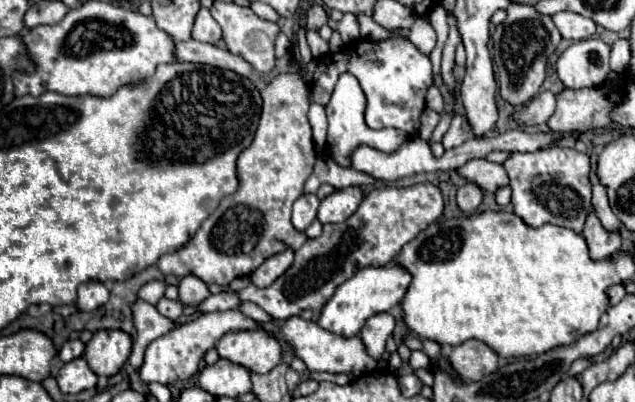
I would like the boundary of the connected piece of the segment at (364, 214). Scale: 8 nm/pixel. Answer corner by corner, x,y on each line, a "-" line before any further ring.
424,183
424,185
414,185
414,187
386,187
380,191
372,191
370,195
364,197
364,201
360,203
358,211
348,217
348,221
344,223
336,223
336,225
324,225
324,231
318,239
306,239
306,243
296,251
296,259
290,265
290,269
286,271
286,275
278,277
270,287
256,287
256,285
248,285
240,291
236,291
236,295
240,297
240,301
252,301
258,307
262,307
272,319
288,319
294,315
300,315
306,309
312,311
320,311
324,307
324,303
332,297
334,289
344,283
346,279
350,279
358,269
368,267
368,265
388,265
396,259
396,255
402,251
402,247
406,243
410,243
420,231
424,231
428,225
436,223
438,217
444,211
444,199
438,187

